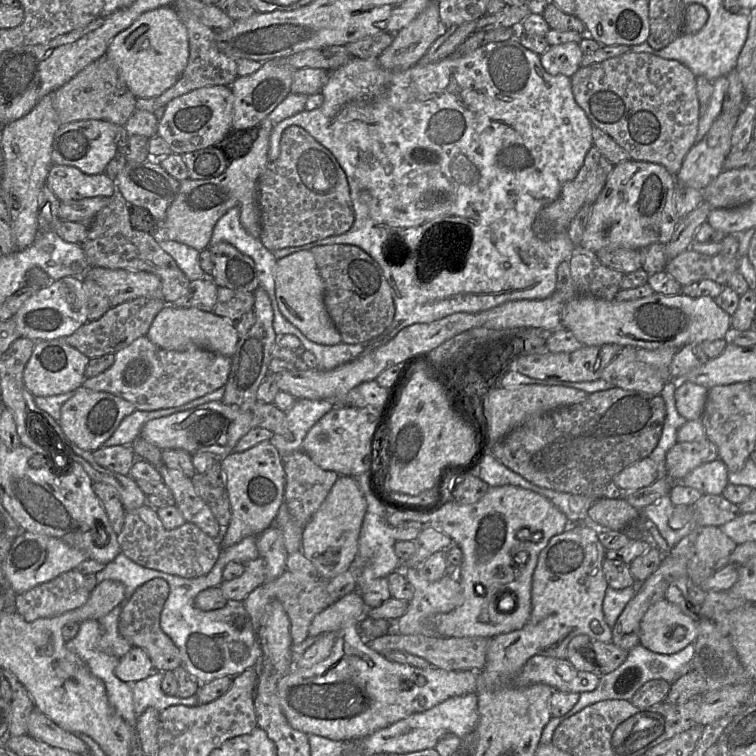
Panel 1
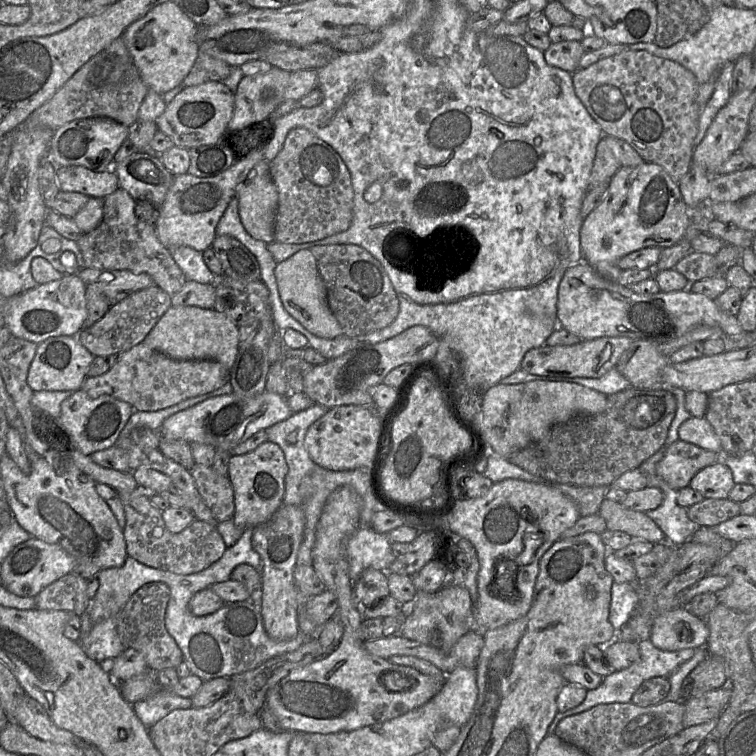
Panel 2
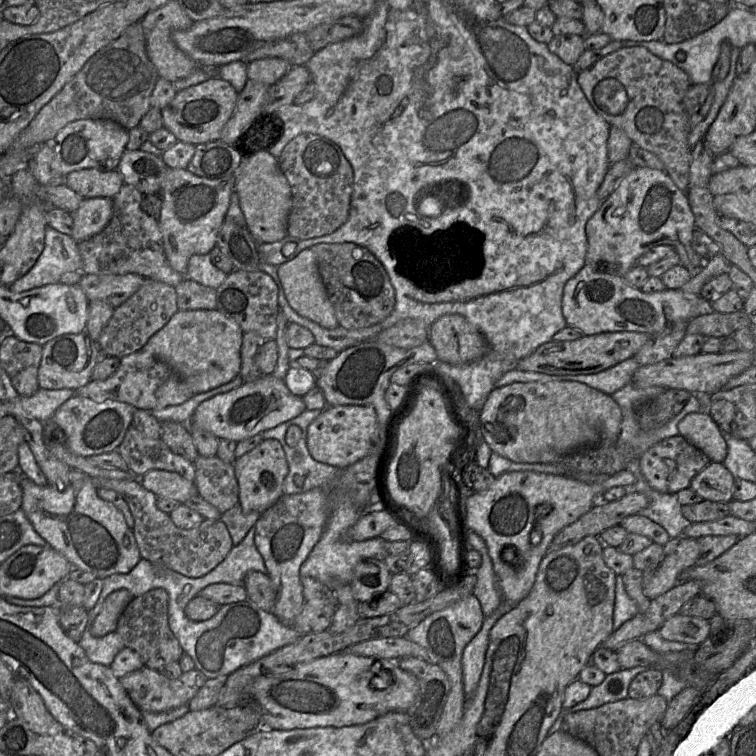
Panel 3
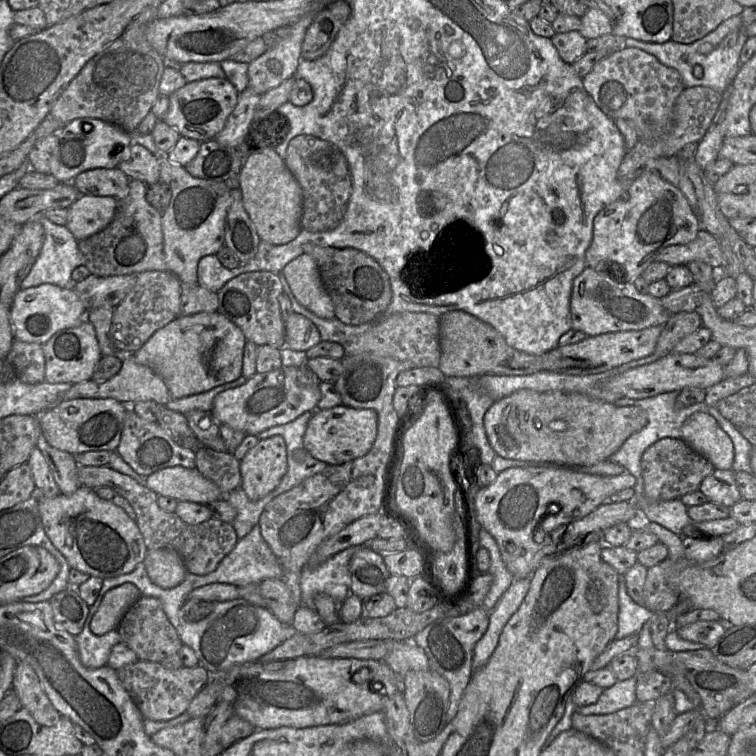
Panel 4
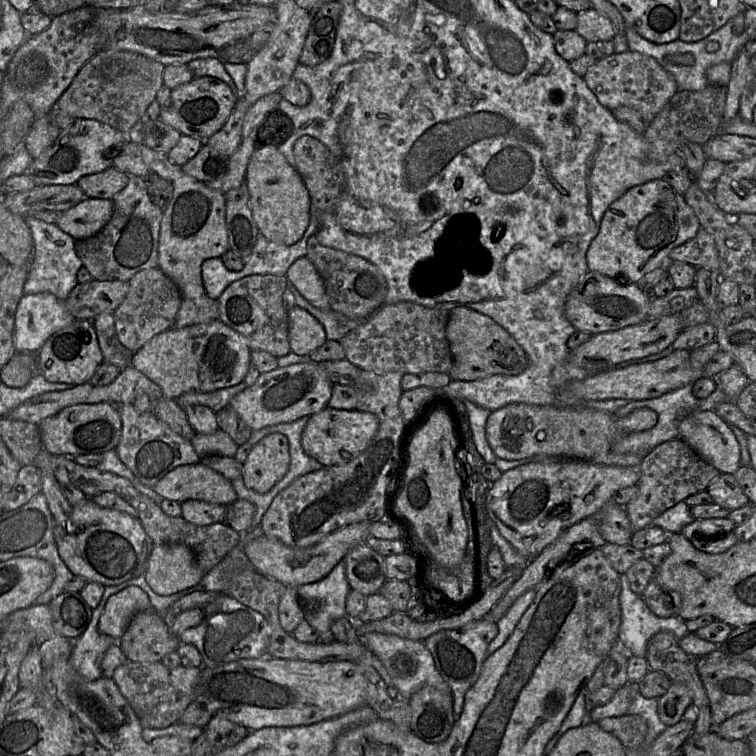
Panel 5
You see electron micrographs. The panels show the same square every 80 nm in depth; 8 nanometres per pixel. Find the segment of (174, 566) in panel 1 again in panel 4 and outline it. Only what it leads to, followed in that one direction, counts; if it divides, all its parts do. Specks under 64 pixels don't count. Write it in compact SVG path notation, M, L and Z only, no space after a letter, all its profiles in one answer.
M79 465L77 477L81 486L96 490L106 487L125 498L136 514L136 524L148 551L173 550L183 559L187 573L204 576L214 571L223 558L239 541L233 526L211 518L197 525L183 522L175 513L163 511L157 503L158 495L133 478L121 474L108 466L90 467Z

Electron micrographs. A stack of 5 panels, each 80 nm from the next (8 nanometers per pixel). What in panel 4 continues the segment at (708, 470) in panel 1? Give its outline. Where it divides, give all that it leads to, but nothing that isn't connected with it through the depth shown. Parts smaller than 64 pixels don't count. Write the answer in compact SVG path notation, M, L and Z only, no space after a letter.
M714 469L701 482L699 489L711 502L732 507L742 500L738 490L735 472L732 470Z

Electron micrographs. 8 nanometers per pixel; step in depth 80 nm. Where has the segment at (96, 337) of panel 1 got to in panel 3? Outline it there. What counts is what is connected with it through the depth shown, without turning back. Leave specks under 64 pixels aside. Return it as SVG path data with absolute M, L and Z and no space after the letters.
M146 279L143 285L124 303L116 307L99 339L95 342L103 356L122 358L142 350L147 341L162 329L179 311L176 288Z

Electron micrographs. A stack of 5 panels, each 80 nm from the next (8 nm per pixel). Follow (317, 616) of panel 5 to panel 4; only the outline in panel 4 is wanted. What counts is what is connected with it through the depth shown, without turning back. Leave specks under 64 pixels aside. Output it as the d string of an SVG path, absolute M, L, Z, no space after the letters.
M367 545L352 546L345 550L338 552L328 560L316 568L303 568L300 577L300 589L302 597L302 605L314 609L313 600L317 594L323 593L331 596L340 603L347 598L351 589L351 577L349 571L349 562L352 556L362 547L369 547Z

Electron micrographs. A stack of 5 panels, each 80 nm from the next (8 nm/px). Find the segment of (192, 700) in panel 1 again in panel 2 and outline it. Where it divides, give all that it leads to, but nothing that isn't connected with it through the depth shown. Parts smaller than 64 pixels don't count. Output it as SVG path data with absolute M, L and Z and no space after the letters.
M160 687L148 698L133 703L132 707L140 721L147 728L151 728L173 710L192 707L192 700L177 696L170 690L164 690Z

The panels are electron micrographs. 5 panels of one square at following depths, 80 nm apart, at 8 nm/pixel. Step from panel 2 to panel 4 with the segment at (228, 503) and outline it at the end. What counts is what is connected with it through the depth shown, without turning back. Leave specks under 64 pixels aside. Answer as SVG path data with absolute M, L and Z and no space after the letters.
M200 446L195 461L199 473L214 482L223 497L241 486L240 461L232 453Z

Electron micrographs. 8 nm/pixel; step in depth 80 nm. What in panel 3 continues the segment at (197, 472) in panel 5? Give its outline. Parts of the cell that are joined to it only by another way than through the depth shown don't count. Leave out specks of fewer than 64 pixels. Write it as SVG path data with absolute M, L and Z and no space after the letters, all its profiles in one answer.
M151 470L141 476L139 481L155 496L173 500L178 504L198 495L195 483L176 472Z

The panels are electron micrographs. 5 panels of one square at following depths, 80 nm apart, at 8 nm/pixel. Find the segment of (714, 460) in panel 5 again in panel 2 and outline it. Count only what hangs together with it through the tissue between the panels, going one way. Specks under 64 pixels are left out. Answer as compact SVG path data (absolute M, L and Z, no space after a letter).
M690 417L680 425L678 435L680 440L695 444L703 449L721 453L721 458L723 458L720 440L705 417Z

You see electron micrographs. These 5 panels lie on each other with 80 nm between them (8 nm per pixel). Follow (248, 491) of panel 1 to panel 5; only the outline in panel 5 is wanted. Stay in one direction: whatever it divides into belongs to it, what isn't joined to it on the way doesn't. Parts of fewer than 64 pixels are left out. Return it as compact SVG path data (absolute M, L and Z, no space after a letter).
M275 432L263 437L251 449L243 465L245 486L259 494L269 492L290 466L289 440Z

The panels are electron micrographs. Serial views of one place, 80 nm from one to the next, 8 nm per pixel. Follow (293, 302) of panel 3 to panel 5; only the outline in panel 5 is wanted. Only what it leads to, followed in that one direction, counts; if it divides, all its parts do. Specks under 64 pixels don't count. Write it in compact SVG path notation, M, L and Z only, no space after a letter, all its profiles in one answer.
M307 256L298 258L285 276L313 306L321 310L331 309L322 278Z

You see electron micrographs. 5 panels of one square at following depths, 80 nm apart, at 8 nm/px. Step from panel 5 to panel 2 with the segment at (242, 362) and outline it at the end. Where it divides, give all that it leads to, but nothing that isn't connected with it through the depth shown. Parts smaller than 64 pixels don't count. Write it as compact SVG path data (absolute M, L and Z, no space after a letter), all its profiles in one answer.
M171 306L143 343L176 360L214 360L230 370L239 350L239 328L214 309Z

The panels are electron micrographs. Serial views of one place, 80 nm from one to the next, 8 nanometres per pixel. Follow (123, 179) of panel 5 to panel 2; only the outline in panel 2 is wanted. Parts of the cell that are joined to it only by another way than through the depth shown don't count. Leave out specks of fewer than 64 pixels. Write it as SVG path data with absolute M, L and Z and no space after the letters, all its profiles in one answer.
M80 166L58 167L57 182L60 191L77 192L90 198L104 199L119 189L113 169L93 172Z

